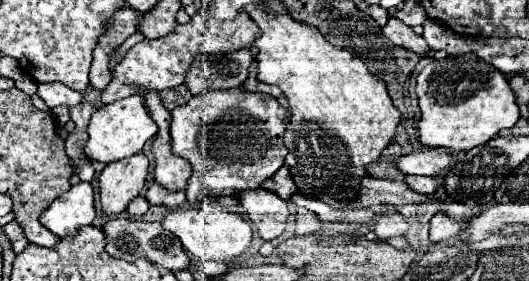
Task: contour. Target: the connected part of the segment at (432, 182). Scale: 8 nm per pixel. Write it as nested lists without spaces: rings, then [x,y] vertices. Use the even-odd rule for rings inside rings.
[[[405,176],[405,182],[411,190],[419,192],[419,194],[435,194],[437,192],[437,180],[429,178],[429,176]]]

